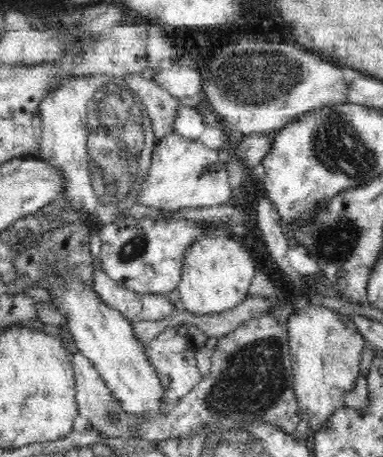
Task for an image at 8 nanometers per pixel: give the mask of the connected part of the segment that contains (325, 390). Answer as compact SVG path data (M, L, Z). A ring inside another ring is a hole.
M310 297L306 306L294 307L293 313L287 321L287 337L289 353L294 373L294 392L302 413L302 418L310 423L310 432L319 429L327 417L339 407L345 406L345 396L350 389L355 387L357 378L362 375L360 371L361 352L367 342L359 332L359 329L351 320L335 310L323 306L323 303L315 301L316 297Z

